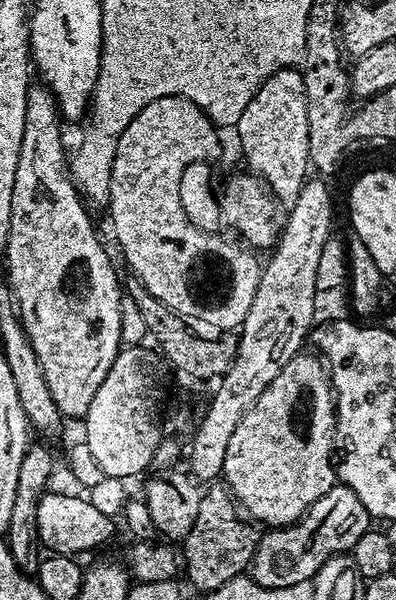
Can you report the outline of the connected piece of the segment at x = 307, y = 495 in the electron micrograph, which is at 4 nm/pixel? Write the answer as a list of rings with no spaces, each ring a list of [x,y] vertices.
[[[298,354],[293,360],[286,362],[286,366],[282,366],[278,378],[274,378],[274,382],[270,382],[270,386],[262,390],[258,402],[250,406],[246,418],[238,422],[238,427],[230,438],[230,446],[226,446],[223,483],[237,505],[257,525],[268,524],[264,526],[269,529],[293,524],[306,514],[310,506],[314,506],[314,502],[318,502],[318,498],[325,496],[338,483],[334,467],[336,418],[330,373],[319,355],[304,355]]]

